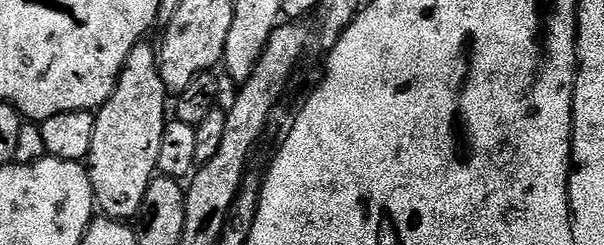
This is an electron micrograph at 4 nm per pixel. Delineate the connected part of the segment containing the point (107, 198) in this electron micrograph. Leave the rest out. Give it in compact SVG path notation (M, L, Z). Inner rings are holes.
M148 42L130 50L110 98L95 113L94 142L86 161L97 209L109 220L128 222L137 215L147 187L157 175L158 149L166 123L164 83L160 77L158 52Z

